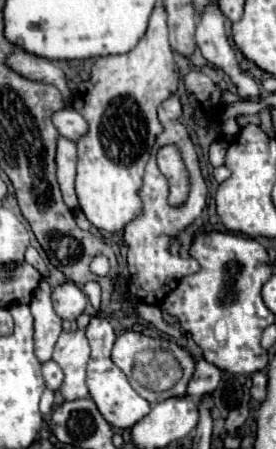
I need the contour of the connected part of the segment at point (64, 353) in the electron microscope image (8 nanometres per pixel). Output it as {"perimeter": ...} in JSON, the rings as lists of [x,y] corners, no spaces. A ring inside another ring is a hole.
{"perimeter":[[[83,313],[79,317],[79,329],[77,331],[63,331],[59,335],[59,341],[53,351],[53,359],[61,365],[65,379],[63,385],[59,387],[59,393],[63,395],[65,401],[75,401],[89,397],[87,385],[85,385],[85,369],[87,369],[87,359],[91,353],[91,347],[87,343],[87,323],[99,315],[89,315]]]}

